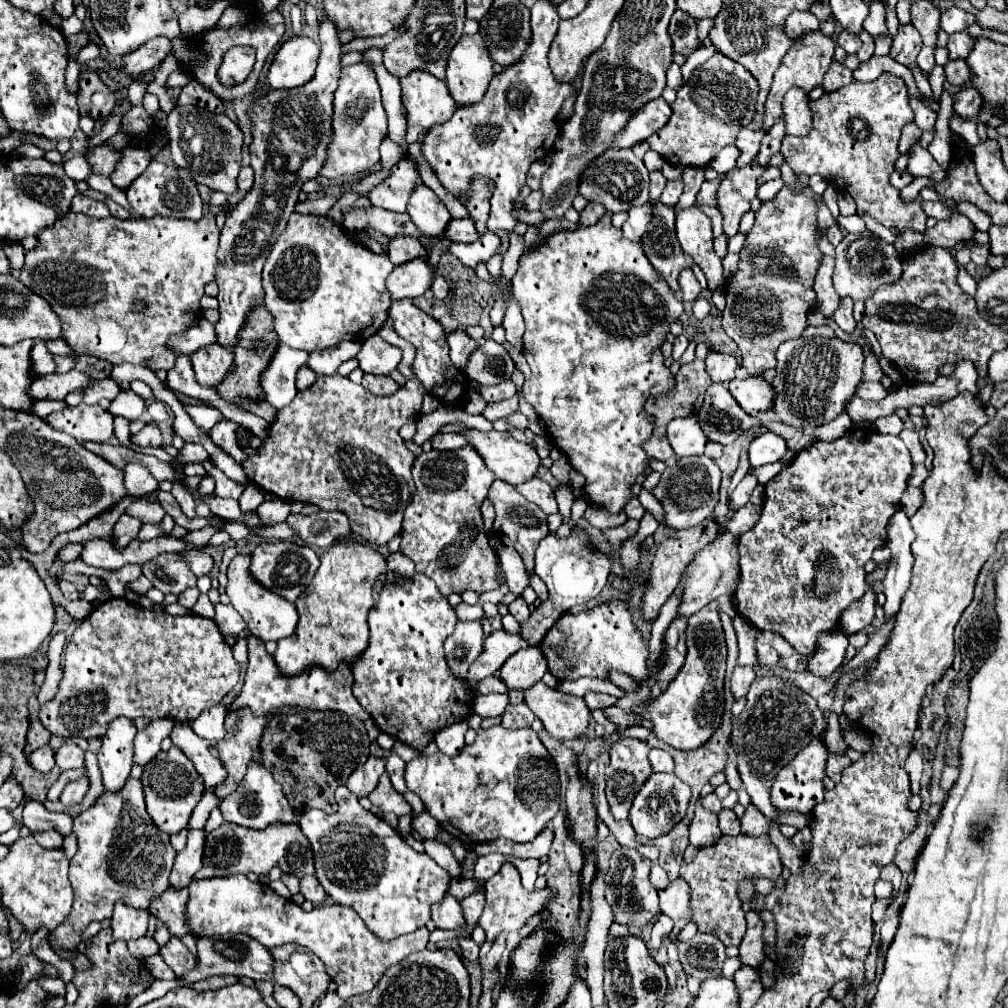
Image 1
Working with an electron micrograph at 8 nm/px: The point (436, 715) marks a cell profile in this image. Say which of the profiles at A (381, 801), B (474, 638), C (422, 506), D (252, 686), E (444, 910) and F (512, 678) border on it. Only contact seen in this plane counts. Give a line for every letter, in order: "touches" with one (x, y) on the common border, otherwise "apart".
A: apart
B: touches (445, 658)
C: touches (434, 583)
D: touches (355, 696)
E: apart
F: apart

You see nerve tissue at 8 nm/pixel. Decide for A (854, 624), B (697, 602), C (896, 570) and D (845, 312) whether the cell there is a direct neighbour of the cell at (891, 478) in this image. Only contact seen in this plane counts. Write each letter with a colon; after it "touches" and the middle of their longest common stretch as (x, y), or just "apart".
A: touches (851, 605)
B: touches (739, 567)
C: touches (887, 525)
D: apart

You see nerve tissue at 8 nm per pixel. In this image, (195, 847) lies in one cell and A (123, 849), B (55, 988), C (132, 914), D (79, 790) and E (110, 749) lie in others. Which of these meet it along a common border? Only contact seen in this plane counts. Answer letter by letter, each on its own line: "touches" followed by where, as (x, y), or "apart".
A: touches (173, 862)
B: apart
C: apart
D: apart
E: apart

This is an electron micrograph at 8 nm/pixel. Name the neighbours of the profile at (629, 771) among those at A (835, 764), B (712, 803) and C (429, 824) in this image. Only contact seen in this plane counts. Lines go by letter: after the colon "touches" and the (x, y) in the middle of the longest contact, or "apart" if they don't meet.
A: apart
B: apart
C: apart

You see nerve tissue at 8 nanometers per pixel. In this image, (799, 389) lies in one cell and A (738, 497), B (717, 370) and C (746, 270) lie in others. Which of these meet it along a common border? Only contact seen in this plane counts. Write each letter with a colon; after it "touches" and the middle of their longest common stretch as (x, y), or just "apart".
A: apart
B: apart
C: touches (780, 345)

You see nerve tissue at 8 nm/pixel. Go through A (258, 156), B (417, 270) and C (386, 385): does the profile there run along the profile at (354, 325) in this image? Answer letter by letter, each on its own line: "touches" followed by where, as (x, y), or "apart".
A: touches (268, 256)
B: touches (385, 284)
C: apart

